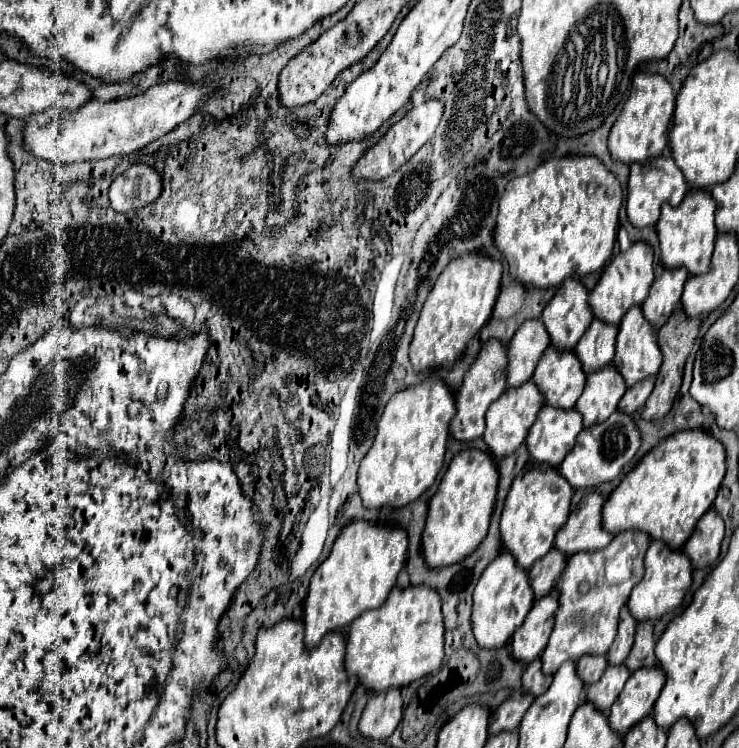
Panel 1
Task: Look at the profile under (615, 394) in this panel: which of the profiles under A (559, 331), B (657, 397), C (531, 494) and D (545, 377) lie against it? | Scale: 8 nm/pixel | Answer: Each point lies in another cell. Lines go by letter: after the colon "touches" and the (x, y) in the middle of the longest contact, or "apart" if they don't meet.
A: apart
B: apart
C: apart
D: touches (582, 392)

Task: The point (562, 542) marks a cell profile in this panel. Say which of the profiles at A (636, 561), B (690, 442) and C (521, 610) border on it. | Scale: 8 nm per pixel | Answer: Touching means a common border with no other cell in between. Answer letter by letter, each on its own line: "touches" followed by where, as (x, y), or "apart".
A: touches (593, 550)
B: touches (601, 519)
C: apart

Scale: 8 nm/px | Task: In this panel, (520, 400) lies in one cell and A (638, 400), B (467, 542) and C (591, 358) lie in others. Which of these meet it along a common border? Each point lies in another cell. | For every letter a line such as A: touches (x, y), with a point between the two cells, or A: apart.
A: apart
B: touches (492, 454)
C: apart

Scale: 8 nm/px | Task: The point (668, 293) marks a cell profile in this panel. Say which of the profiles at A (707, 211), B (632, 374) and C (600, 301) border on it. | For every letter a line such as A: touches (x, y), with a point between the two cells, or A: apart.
A: touches (679, 266)
B: touches (647, 319)
C: touches (649, 289)

